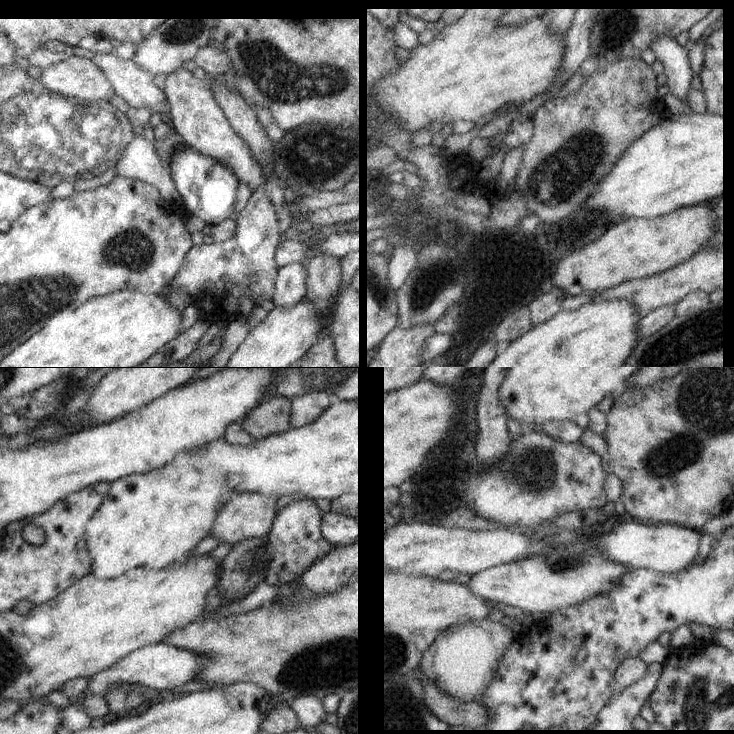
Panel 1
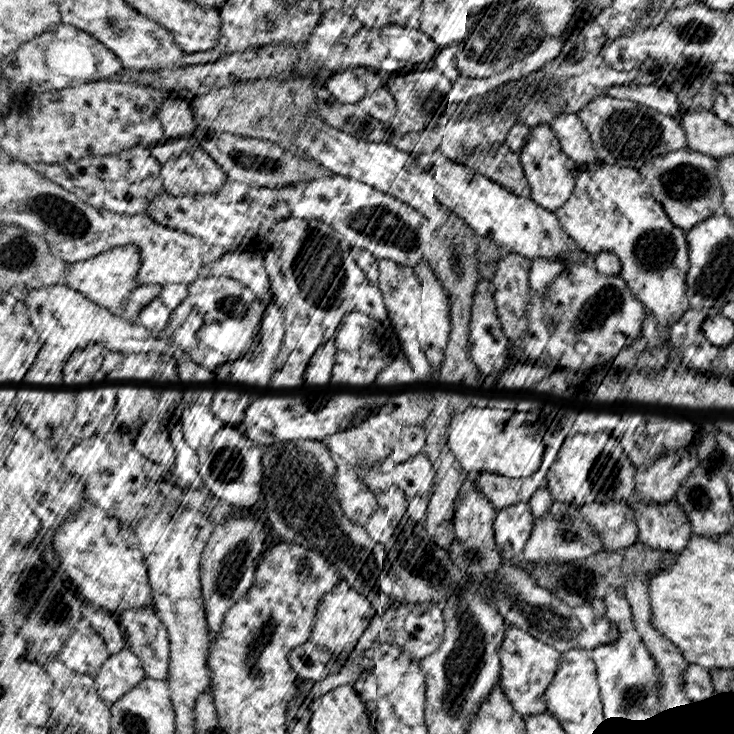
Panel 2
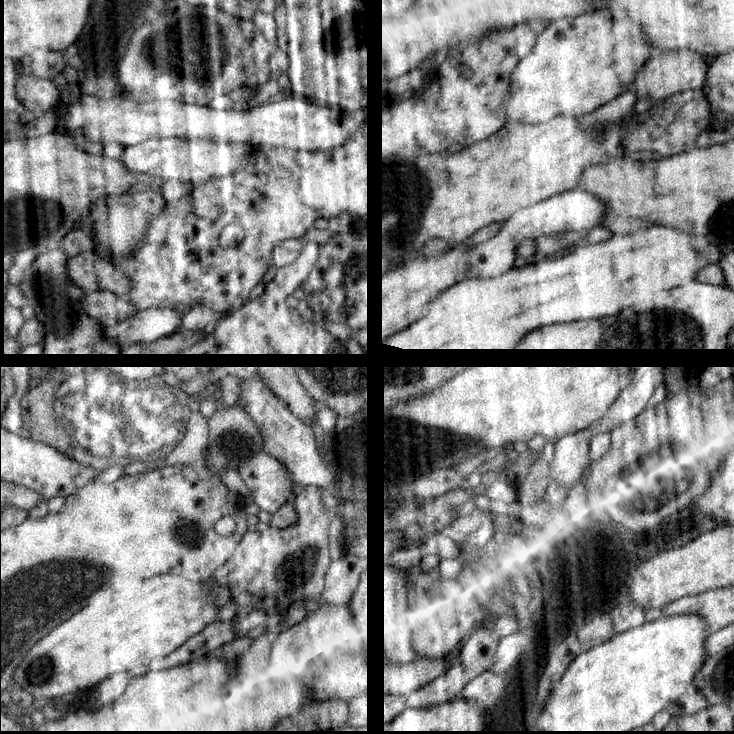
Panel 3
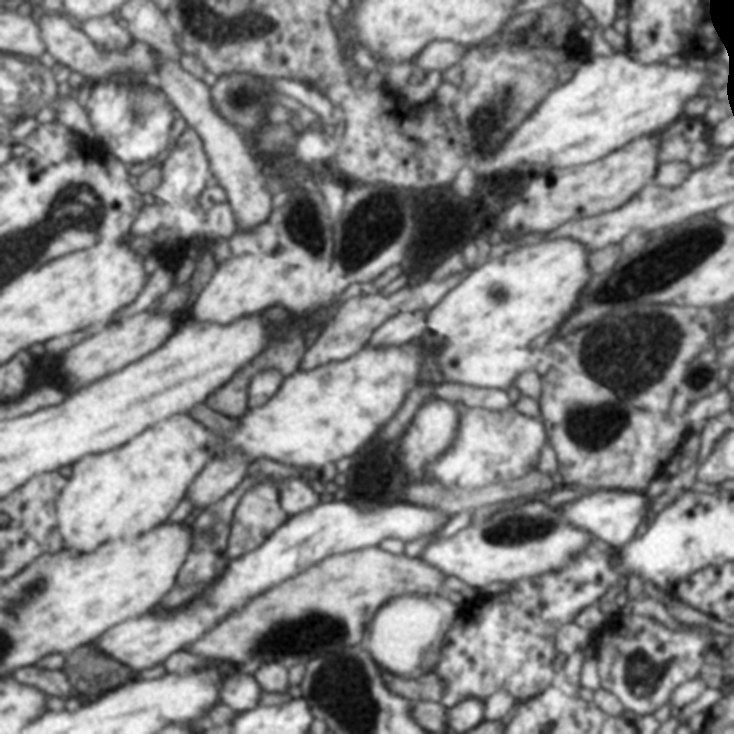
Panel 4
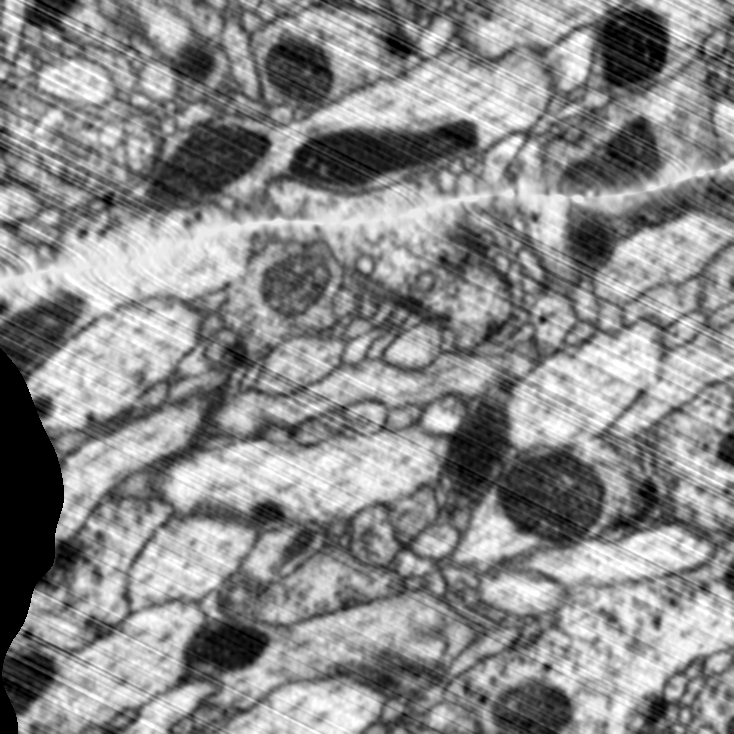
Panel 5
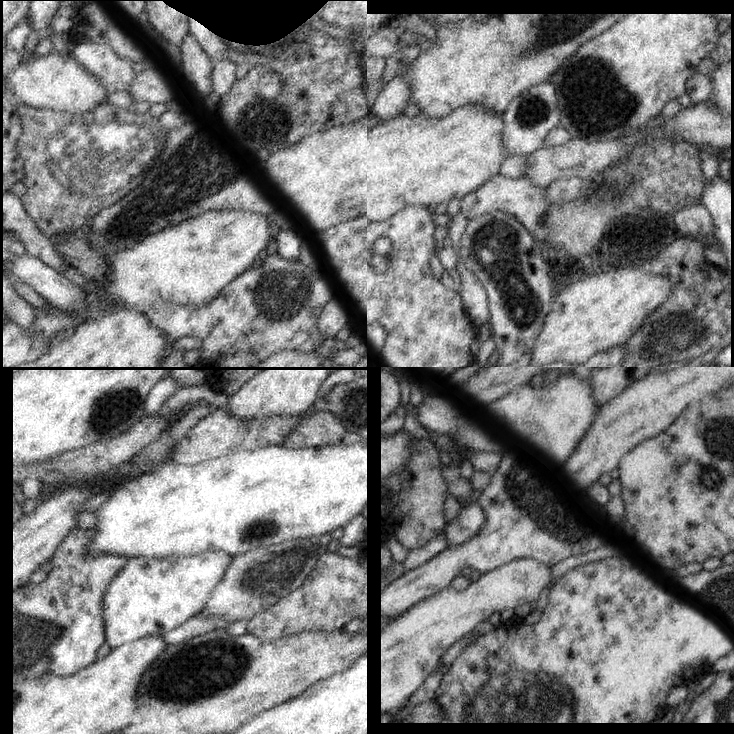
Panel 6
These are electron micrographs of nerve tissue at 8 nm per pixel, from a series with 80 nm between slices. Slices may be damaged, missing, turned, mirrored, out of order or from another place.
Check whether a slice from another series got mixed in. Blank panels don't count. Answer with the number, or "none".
2

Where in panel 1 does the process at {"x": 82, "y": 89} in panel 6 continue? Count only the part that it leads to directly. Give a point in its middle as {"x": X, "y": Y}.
{"x": 78, "y": 77}

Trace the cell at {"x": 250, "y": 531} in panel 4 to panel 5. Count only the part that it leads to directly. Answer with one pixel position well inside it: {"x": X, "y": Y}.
{"x": 372, "y": 542}

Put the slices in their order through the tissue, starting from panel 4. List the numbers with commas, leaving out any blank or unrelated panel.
4, 1, 3, 5, 6

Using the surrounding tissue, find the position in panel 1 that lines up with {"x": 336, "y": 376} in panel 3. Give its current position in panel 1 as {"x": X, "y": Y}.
{"x": 275, "y": 84}

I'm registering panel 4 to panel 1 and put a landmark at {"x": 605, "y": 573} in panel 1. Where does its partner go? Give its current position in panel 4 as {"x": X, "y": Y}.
{"x": 544, "y": 539}

